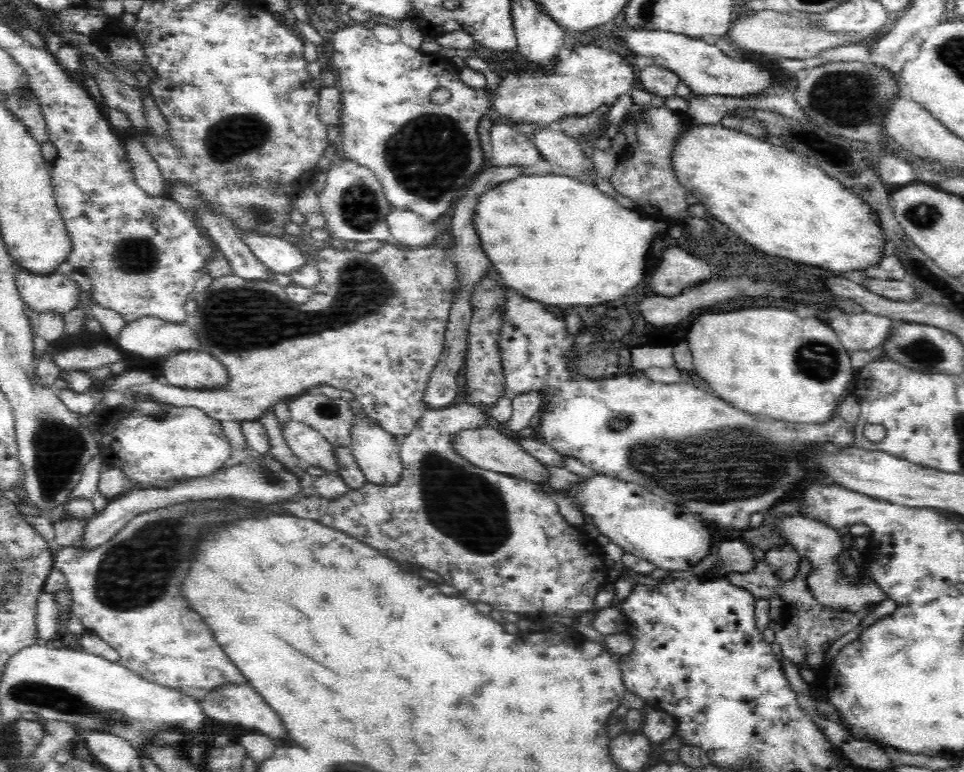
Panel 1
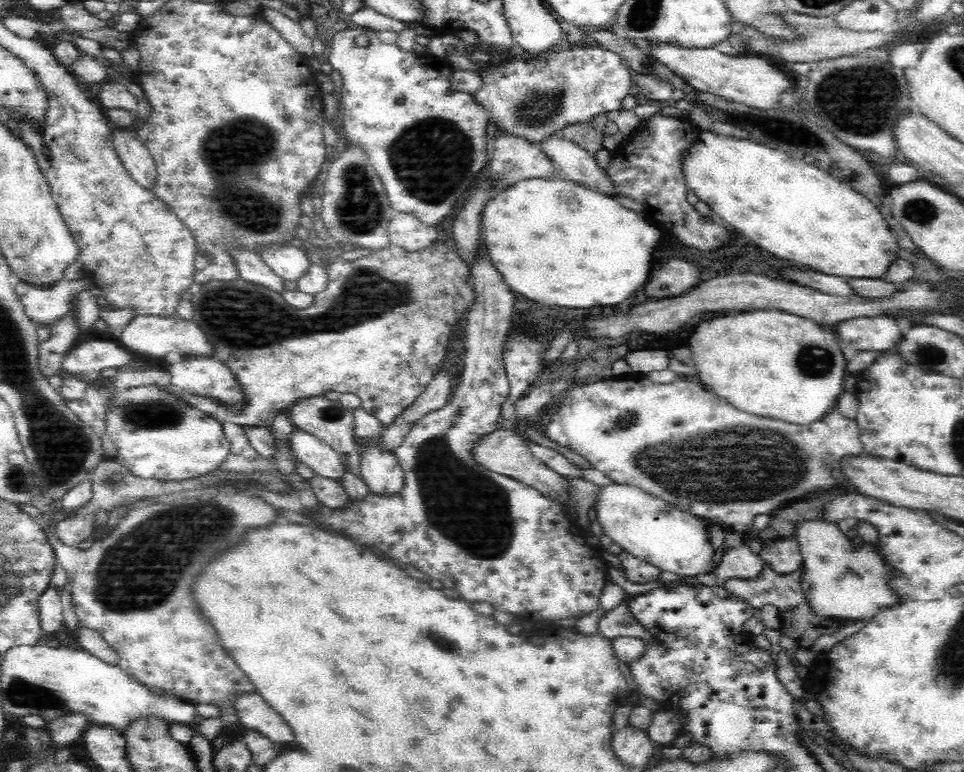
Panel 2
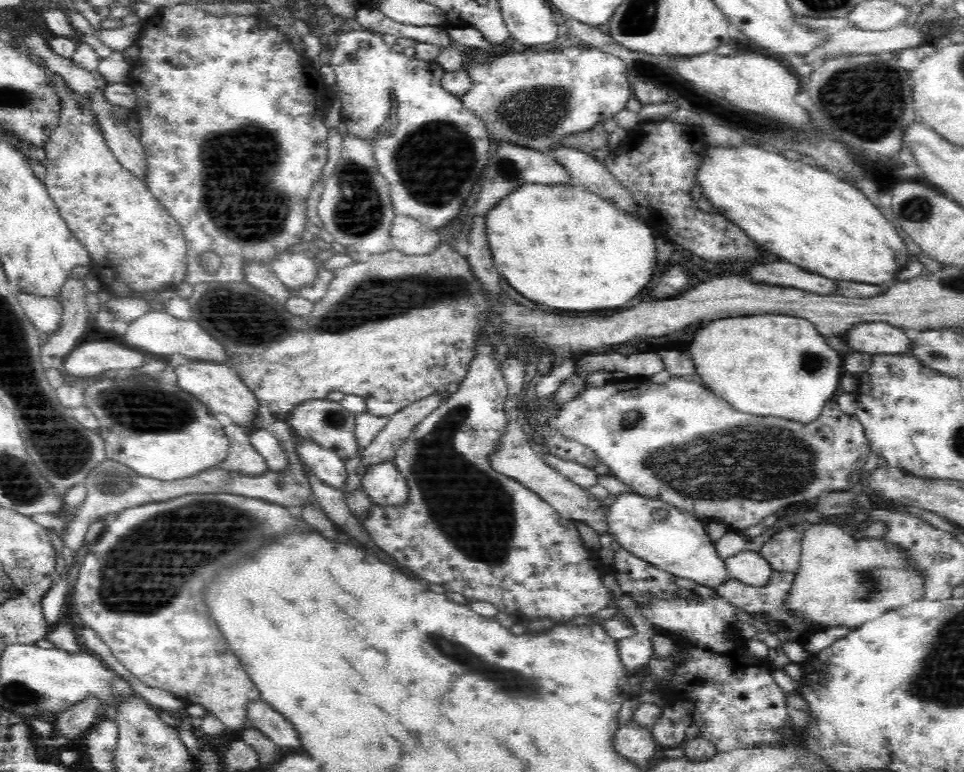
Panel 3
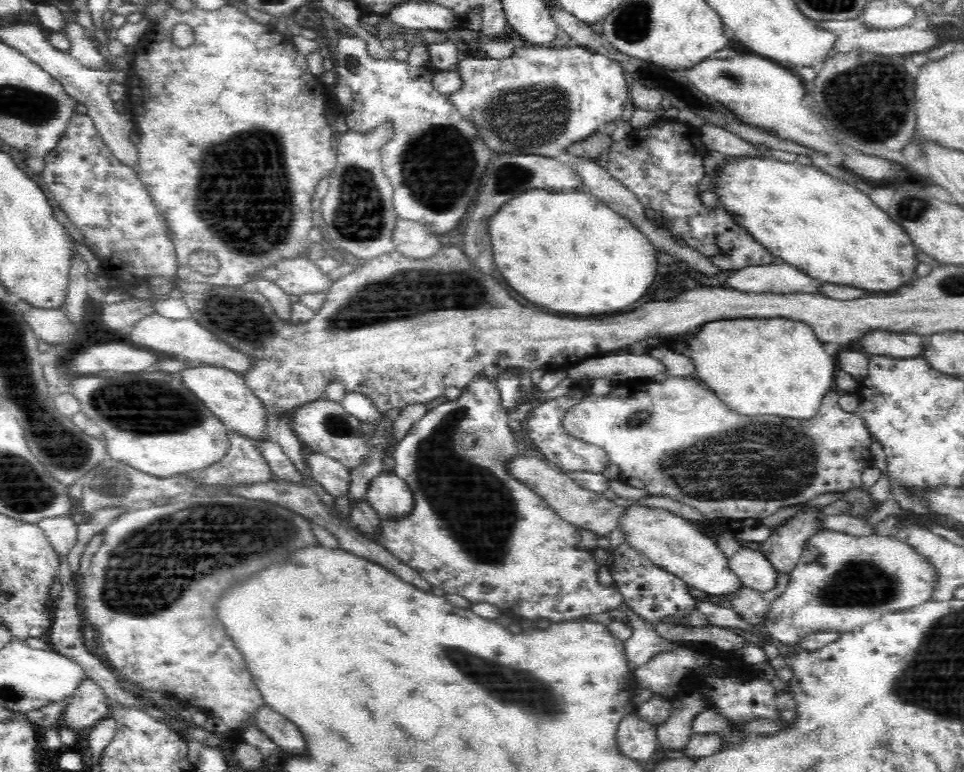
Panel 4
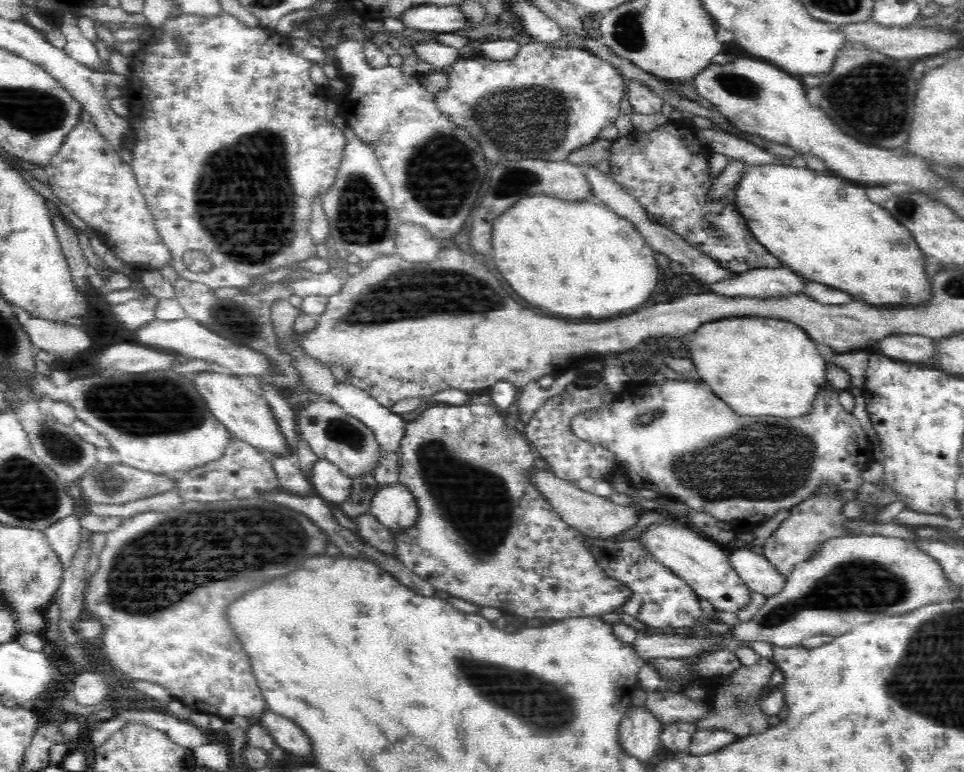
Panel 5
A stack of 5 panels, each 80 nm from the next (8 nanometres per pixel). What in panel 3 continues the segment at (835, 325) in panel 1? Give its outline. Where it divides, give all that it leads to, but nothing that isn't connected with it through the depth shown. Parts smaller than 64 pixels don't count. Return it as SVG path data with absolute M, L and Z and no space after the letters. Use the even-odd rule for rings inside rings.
M864 323L854 326L844 336L844 346L850 351L871 355L907 353L916 332L900 330L888 323Z

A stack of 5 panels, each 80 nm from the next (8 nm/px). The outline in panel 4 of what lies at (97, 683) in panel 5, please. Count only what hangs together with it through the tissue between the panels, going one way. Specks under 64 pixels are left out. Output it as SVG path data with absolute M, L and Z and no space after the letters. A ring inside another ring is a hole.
M84 678L60 716L59 723L76 733L82 728L94 726L109 716L109 705L105 698L105 692L99 684L91 678Z

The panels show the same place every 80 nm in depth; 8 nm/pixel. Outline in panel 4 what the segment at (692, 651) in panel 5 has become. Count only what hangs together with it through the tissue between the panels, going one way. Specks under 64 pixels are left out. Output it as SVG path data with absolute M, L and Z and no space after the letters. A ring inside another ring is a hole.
M623 603L619 610L626 613L628 623L633 628L632 636L623 641L627 660L632 667L639 667L650 662L661 651L684 646L684 642L660 637L652 623L635 614L626 604Z

